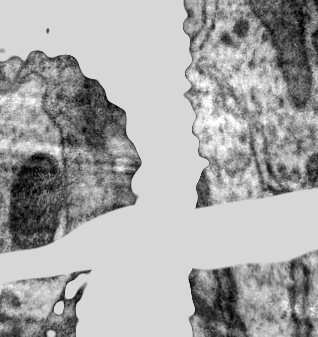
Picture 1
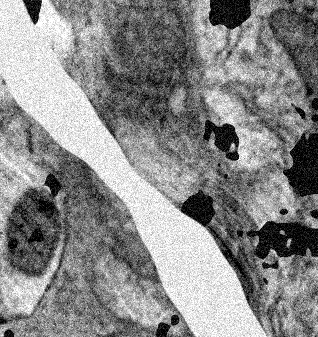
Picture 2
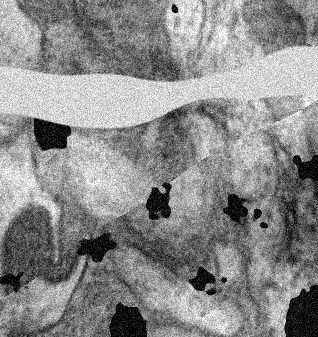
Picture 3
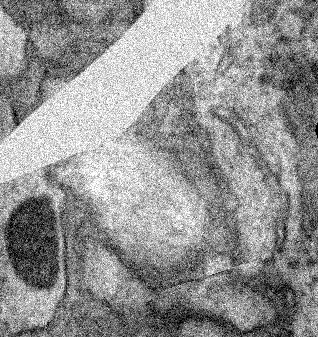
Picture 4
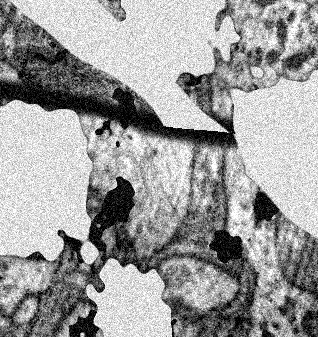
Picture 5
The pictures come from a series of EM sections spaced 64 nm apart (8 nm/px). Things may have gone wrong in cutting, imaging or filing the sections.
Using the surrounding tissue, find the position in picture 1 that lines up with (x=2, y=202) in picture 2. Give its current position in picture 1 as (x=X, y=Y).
(x=7, y=173)

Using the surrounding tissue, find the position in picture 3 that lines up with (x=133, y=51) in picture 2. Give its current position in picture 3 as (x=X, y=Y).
(x=103, y=47)

